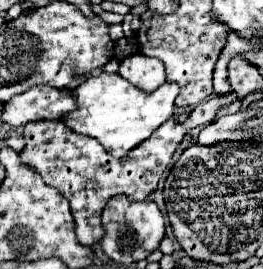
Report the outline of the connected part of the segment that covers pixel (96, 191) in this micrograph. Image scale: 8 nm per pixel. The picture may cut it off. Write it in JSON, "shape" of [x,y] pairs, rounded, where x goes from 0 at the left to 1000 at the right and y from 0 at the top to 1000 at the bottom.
{"shape":[[[878,335],[863,349],[817,349],[787,372],[772,372],[696,461],[681,461],[665,439],[635,446],[597,476],[544,535],[513,543],[475,587],[437,587],[414,565],[392,558],[392,543],[354,520],[346,506],[316,506],[293,491],[270,491],[232,446],[141,446],[110,454],[87,476],[95,550],[80,558],[80,595],[133,625],[171,684],[217,699],[270,758],[270,796],[285,818],[285,870],[293,892],[316,914],[369,907],[392,885],[384,848],[384,773],[399,751],[437,721],[483,721],[506,729],[506,743],[551,743],[567,714],[597,699],[597,677],[635,625],[673,535],[696,520],[696,506],[749,461],[795,461],[825,439],[825,416],[856,394],[901,372],[901,349]]]}

